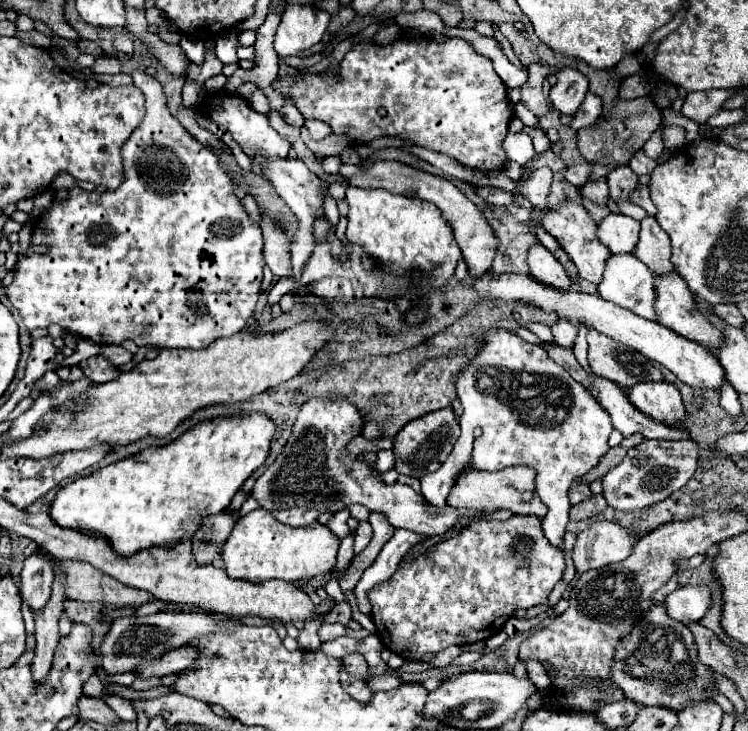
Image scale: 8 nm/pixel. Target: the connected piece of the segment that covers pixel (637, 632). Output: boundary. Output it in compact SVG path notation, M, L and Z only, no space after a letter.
M652 605L650 613L634 625L634 633L618 643L612 681L624 691L624 697L642 707L668 707L682 711L692 703L712 701L718 693L712 671L698 659L694 635L690 629L670 617L662 605Z

